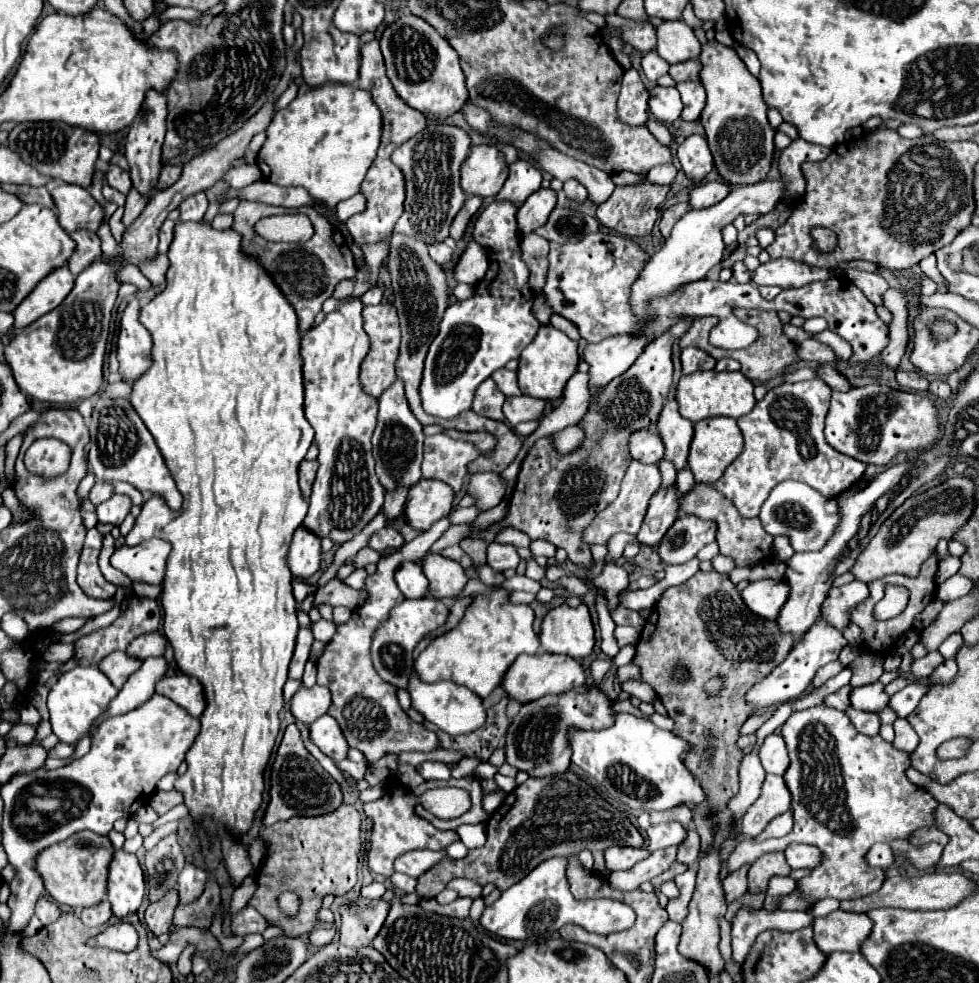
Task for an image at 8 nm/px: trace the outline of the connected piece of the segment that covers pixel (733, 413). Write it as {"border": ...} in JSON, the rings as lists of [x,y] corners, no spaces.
{"border":[[[694,372],[690,376],[682,376],[676,386],[676,402],[680,406],[680,414],[690,422],[698,422],[710,416],[728,416],[740,418],[748,414],[754,404],[754,386],[742,372]]]}

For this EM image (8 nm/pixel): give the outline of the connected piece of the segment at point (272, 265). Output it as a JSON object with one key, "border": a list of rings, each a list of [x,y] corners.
{"border":[[[242,200],[236,208],[236,212],[234,212],[232,230],[236,230],[242,236],[242,252],[248,254],[250,258],[258,260],[258,264],[268,272],[268,276],[280,288],[284,298],[292,304],[292,308],[296,310],[296,316],[298,316],[298,328],[304,334],[306,330],[310,330],[314,326],[316,314],[322,310],[324,300],[328,300],[334,294],[336,284],[340,280],[354,278],[358,268],[356,268],[356,260],[354,260],[350,248],[346,246],[346,242],[342,238],[342,232],[336,226],[332,226],[326,218],[322,218],[310,206],[304,206],[298,212],[304,212],[316,228],[314,236],[308,242],[302,242],[302,244],[280,244],[280,242],[270,244],[266,240],[254,238],[254,224],[260,218],[280,214],[280,208],[266,206],[266,204],[260,204],[260,202]]]}

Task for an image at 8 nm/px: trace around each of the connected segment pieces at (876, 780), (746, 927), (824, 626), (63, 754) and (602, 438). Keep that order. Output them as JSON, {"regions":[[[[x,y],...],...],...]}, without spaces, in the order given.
{"regions":[[[[820,704],[820,708],[794,712],[784,722],[782,736],[790,754],[786,776],[792,776],[794,828],[790,834],[781,838],[768,838],[762,842],[756,842],[756,838],[742,840],[728,858],[728,872],[738,870],[742,864],[752,864],[754,858],[760,858],[766,852],[785,851],[792,842],[804,842],[816,846],[824,856],[822,862],[810,872],[810,878],[802,878],[798,882],[798,888],[804,892],[806,898],[822,900],[832,896],[838,900],[854,900],[876,892],[884,882],[884,870],[872,868],[866,862],[866,852],[870,850],[870,846],[876,842],[890,842],[894,838],[908,840],[910,832],[932,826],[932,812],[938,802],[924,788],[912,784],[904,776],[904,770],[910,766],[910,756],[906,752],[896,750],[880,736],[866,738],[864,734],[858,734],[842,710]]],[[[738,910],[732,918],[732,960],[736,964],[744,962],[744,956],[752,948],[756,936],[762,930],[780,930],[780,932],[796,932],[812,926],[814,916],[810,912],[750,912]]],[[[820,614],[814,622],[814,626],[802,634],[798,638],[798,642],[794,644],[792,652],[788,654],[788,658],[772,670],[772,674],[768,678],[762,678],[760,682],[756,682],[756,686],[746,694],[746,700],[754,706],[754,714],[762,712],[764,708],[772,706],[772,704],[782,704],[782,702],[792,702],[798,696],[802,696],[802,692],[812,684],[812,678],[816,674],[816,670],[824,664],[828,664],[830,660],[836,660],[838,654],[842,652],[842,648],[846,648],[848,642],[842,636],[842,632],[838,632],[832,624],[828,624],[824,620],[824,616]]],[[[58,742],[54,748],[48,750],[48,758],[68,758],[68,756],[72,756],[72,752],[74,752],[74,746],[66,746],[66,744]]],[[[678,318],[668,330],[664,330],[664,334],[646,346],[638,362],[634,362],[622,378],[616,378],[606,386],[606,390],[590,404],[586,416],[578,422],[586,432],[586,440],[576,452],[560,456],[552,448],[550,438],[540,438],[522,462],[514,492],[508,500],[508,516],[486,530],[472,532],[470,536],[482,536],[486,542],[492,542],[494,534],[502,526],[512,526],[526,532],[530,540],[546,540],[556,548],[564,548],[568,552],[568,560],[576,566],[590,568],[592,554],[582,540],[582,534],[596,514],[610,506],[620,492],[620,482],[632,462],[626,446],[628,436],[634,430],[656,424],[672,384],[672,344],[690,330],[692,322],[694,320],[690,318]]]]}

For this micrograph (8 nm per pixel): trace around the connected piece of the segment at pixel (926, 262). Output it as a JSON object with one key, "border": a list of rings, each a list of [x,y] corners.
{"border":[[[931,254],[928,257],[924,258],[919,266],[924,274],[926,274],[930,279],[936,282],[939,285],[947,287],[947,282],[940,274],[936,266],[936,257],[935,254]]]}

